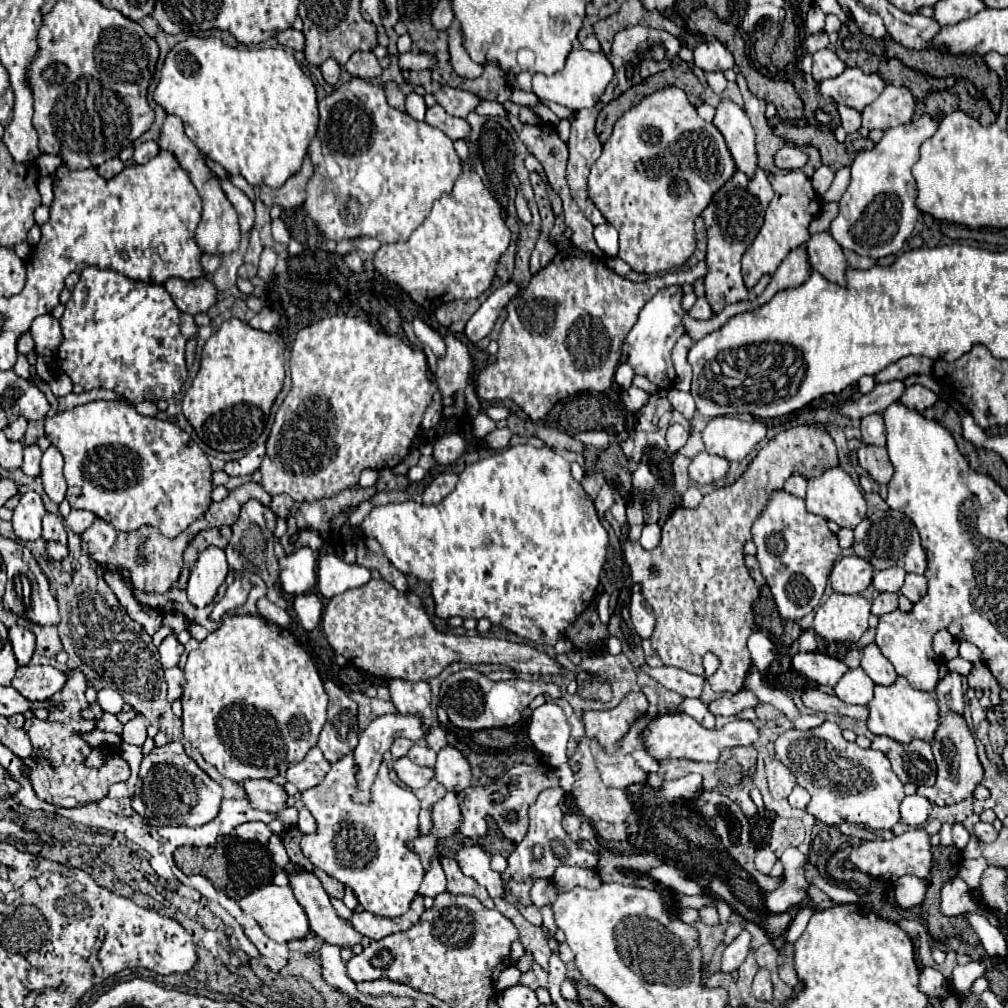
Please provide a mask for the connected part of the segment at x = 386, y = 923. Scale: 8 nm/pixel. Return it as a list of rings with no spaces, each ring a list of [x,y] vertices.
[[[417,895],[409,907],[409,911],[397,919],[389,919],[389,917],[381,917],[381,915],[373,915],[373,913],[367,913],[367,911],[353,911],[353,917],[351,917],[351,925],[365,937],[369,939],[383,939],[391,933],[397,933],[397,931],[405,931],[409,929],[411,925],[417,923],[417,919],[421,917],[421,913],[425,911],[423,907],[423,897]]]

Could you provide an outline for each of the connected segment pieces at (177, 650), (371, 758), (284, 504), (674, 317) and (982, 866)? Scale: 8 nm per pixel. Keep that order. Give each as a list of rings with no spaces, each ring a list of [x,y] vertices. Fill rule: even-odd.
[[[167,635],[159,645],[159,657],[161,657],[159,661],[163,667],[175,667],[181,659],[181,653],[183,653],[183,645],[175,635]]]
[[[389,713],[389,715],[381,715],[377,719],[373,719],[361,733],[359,733],[359,743],[355,747],[355,763],[359,767],[359,789],[357,793],[353,795],[353,799],[357,801],[369,801],[369,787],[377,775],[377,767],[383,759],[383,753],[389,751],[391,743],[397,739],[397,737],[411,737],[409,733],[415,733],[415,741],[423,739],[425,733],[427,733],[427,727],[425,727],[425,719],[419,717],[419,715],[403,715],[403,713]]]
[[[285,493],[275,495],[273,501],[271,501],[271,509],[277,513],[277,517],[287,517],[291,505],[293,505],[293,499],[289,495],[285,495]]]
[[[679,285],[665,287],[665,289],[657,291],[655,297],[651,301],[647,301],[645,307],[641,309],[637,323],[633,325],[633,329],[629,331],[629,335],[623,343],[627,363],[635,369],[637,375],[647,377],[659,389],[671,389],[673,379],[675,379],[675,367],[671,361],[671,351],[673,351],[677,339],[685,333],[685,327],[683,327],[685,311],[681,307],[681,297],[683,297],[683,289]]]
[[[983,857],[979,859],[971,859],[971,861],[963,861],[963,867],[959,871],[959,877],[969,885],[969,889],[977,889],[979,887],[979,879],[981,873],[987,869],[987,861]]]

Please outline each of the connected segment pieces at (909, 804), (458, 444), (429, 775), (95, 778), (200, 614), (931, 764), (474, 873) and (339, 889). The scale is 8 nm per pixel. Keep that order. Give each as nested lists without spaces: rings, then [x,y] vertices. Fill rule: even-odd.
[[[917,793],[909,795],[901,801],[901,823],[909,825],[909,827],[919,827],[919,825],[927,823],[929,811],[931,811],[929,799],[925,799]]]
[[[447,433],[443,435],[435,447],[433,447],[433,457],[437,463],[441,465],[449,465],[453,461],[457,461],[457,457],[465,451],[463,447],[463,437],[459,433]]]
[[[401,757],[395,761],[393,769],[397,771],[397,777],[411,789],[425,787],[433,779],[433,769],[429,767],[419,767],[415,765],[409,757]]]
[[[69,669],[65,671],[65,675],[67,683],[63,685],[63,689],[53,697],[49,697],[49,717],[45,721],[31,717],[23,725],[35,751],[35,761],[27,765],[27,771],[29,771],[29,781],[39,799],[55,807],[79,807],[79,805],[99,803],[103,797],[107,797],[109,787],[119,781],[125,781],[131,771],[121,753],[111,749],[105,749],[105,761],[101,767],[85,765],[85,759],[93,751],[93,747],[81,735],[91,733],[97,725],[95,719],[85,719],[81,715],[81,711],[89,707],[85,699],[89,683],[83,671],[79,669]]]
[[[210,604],[208,607],[205,607],[205,609],[195,609],[195,613],[183,613],[183,615],[187,617],[189,623],[199,623],[199,625],[207,627],[209,631],[215,631],[215,629],[218,629],[220,625],[218,625],[218,622],[209,619],[213,607],[214,604]]]
[[[879,735],[871,741],[871,749],[879,749],[891,761],[893,773],[903,783],[933,785],[937,767],[931,753],[931,745],[923,739],[913,739],[911,743],[897,743],[885,735]]]
[[[463,843],[455,853],[455,861],[465,875],[481,883],[491,897],[503,897],[501,875],[489,867],[489,859],[491,855],[479,843]]]
[[[313,869],[313,873],[321,879],[321,883],[323,883],[323,887],[325,887],[325,891],[331,895],[331,897],[337,897],[337,899],[341,899],[343,897],[343,885],[337,881],[337,879],[333,879],[333,877],[329,877],[325,871],[321,871],[321,869]]]

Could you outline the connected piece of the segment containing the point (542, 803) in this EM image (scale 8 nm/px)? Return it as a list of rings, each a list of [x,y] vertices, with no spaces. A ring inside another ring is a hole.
[[[545,789],[533,807],[529,809],[531,825],[525,835],[525,839],[513,849],[509,855],[507,863],[509,867],[503,871],[503,879],[515,879],[515,881],[525,881],[525,879],[551,879],[553,871],[557,865],[579,865],[593,869],[599,861],[597,853],[591,851],[591,845],[587,841],[573,841],[569,833],[561,827],[561,805],[563,805],[563,789]]]

